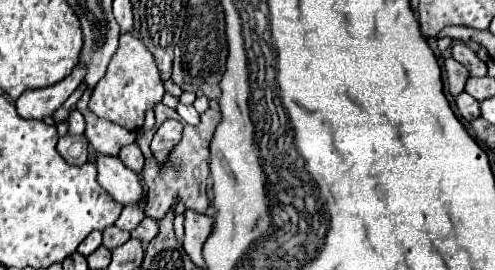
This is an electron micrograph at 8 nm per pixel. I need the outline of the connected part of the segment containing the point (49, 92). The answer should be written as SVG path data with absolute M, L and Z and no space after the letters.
M78 61L76 69L56 85L44 87L44 89L32 89L20 95L16 101L16 109L24 119L42 119L46 115L54 115L56 109L62 107L62 103L74 93L74 89L84 79L84 63Z

